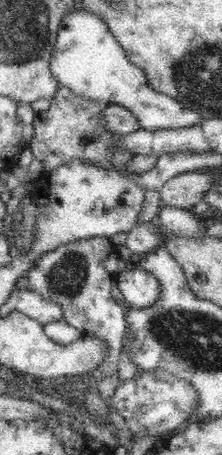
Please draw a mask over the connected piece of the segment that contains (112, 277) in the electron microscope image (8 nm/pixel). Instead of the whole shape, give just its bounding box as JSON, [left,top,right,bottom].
[25,236,128,377]

